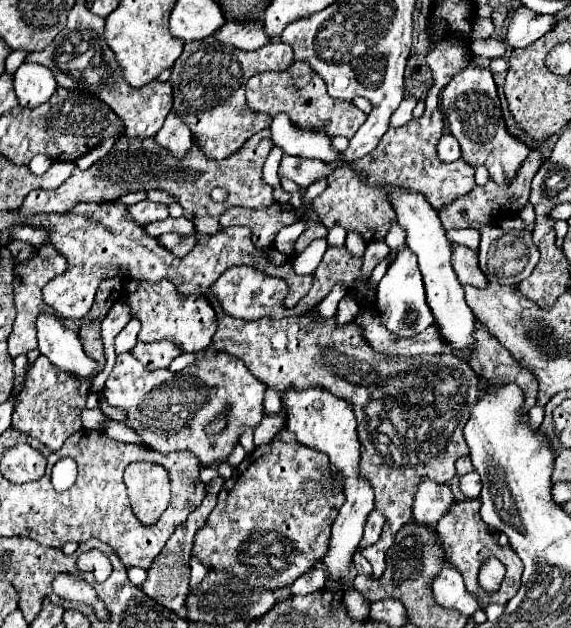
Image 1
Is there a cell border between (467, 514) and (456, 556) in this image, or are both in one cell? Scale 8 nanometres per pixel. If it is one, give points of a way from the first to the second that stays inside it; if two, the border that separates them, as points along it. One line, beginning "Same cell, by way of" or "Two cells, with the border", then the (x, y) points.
Same cell, by way of (464, 543)

